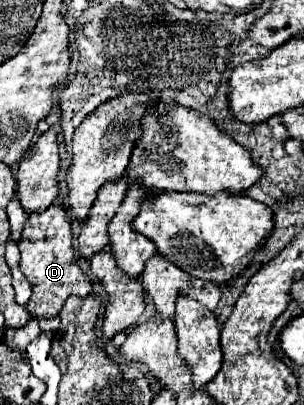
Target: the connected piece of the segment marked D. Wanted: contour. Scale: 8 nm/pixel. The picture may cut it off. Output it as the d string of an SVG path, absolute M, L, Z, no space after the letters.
M53 203L43 213L29 213L19 239L19 249L23 257L23 273L33 287L31 303L27 305L33 317L45 317L45 319L55 317L59 315L69 295L87 297L91 293L93 283L77 265L73 251L71 219L61 203Z

